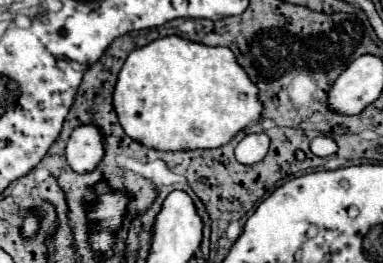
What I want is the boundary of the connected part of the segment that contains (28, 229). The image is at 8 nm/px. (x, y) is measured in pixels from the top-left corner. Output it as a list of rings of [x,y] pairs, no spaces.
[[[32,211],[30,215],[26,215],[26,217],[22,219],[20,237],[22,237],[22,239],[30,239],[30,237],[34,237],[34,235],[38,233],[38,229],[40,229],[40,215],[36,215],[36,213]]]

